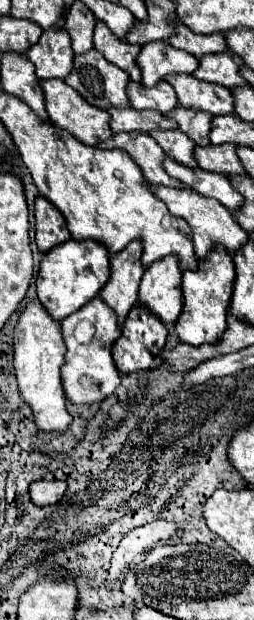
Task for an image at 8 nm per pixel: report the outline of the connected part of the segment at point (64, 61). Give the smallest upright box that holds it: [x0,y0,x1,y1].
[26,29,74,81]

